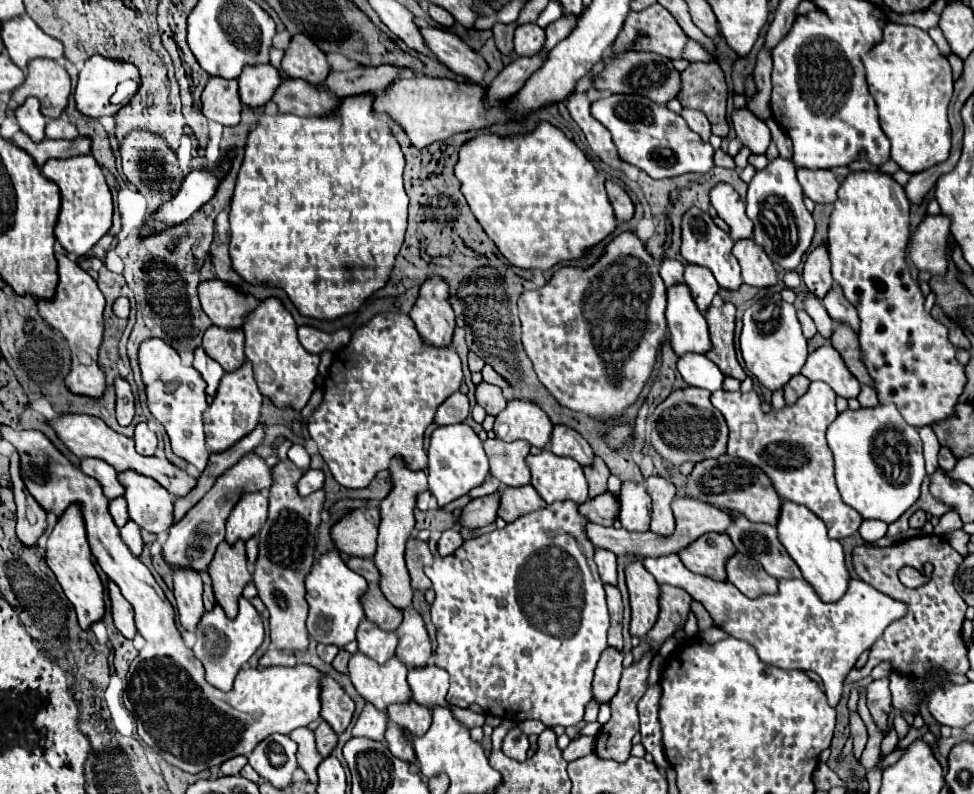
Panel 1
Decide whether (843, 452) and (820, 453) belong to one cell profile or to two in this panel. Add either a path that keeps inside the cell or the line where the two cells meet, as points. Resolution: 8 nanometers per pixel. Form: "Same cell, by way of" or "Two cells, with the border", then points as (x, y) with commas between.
Two cells, with the border (839, 413), (834, 422), (828, 426), (826, 432), (827, 443), (833, 454), (835, 481), (842, 500), (856, 510), (863, 519)

